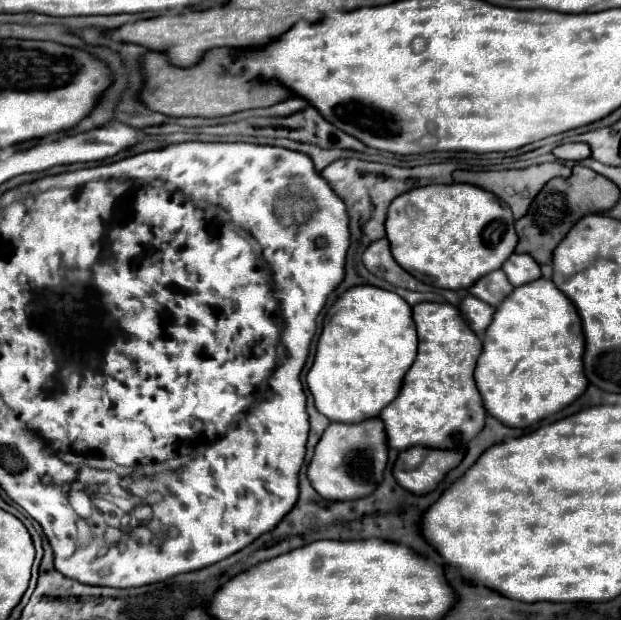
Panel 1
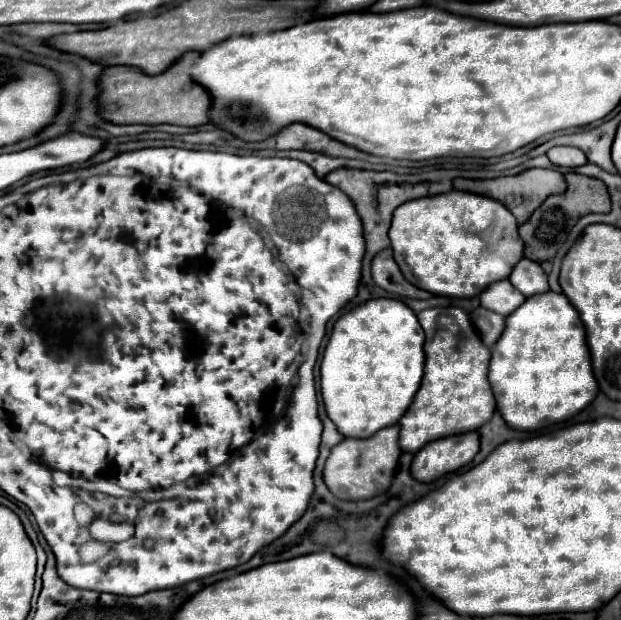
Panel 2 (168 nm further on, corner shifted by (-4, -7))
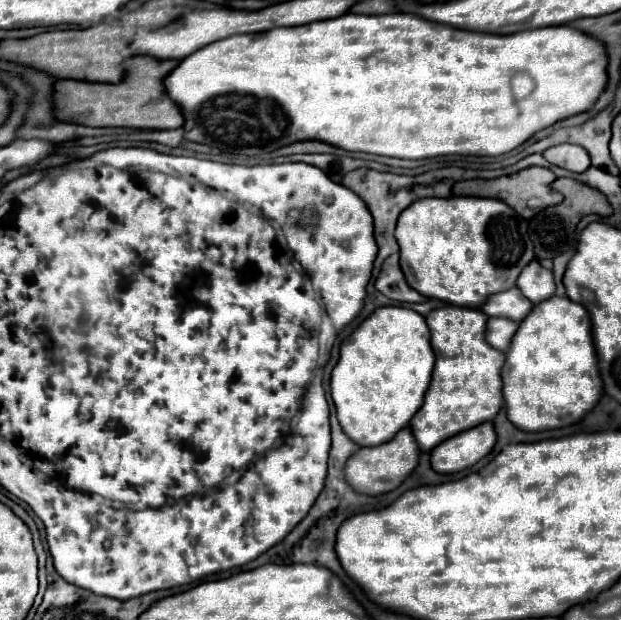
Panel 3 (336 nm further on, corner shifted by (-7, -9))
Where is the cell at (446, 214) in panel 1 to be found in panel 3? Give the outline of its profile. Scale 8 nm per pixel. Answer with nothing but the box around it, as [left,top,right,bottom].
[395,197,533,309]

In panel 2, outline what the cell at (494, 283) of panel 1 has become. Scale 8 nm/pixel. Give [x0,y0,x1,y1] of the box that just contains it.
[480,279,526,317]

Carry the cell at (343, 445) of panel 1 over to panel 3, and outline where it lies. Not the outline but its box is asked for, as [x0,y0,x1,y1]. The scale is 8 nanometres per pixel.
[345,427,419,495]

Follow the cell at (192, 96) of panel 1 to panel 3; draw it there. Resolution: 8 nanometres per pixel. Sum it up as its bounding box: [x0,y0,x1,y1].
[55,55,183,129]

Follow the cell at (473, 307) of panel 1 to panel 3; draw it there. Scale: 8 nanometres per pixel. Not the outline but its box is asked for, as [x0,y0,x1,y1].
[487,317,517,351]

